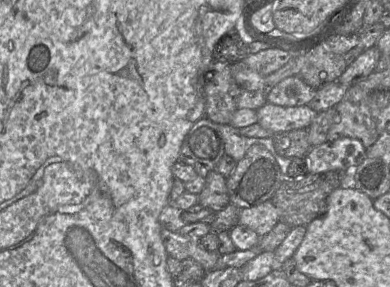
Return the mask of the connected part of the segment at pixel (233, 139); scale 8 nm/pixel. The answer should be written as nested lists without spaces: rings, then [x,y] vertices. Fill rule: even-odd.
[[[218,124],[218,126],[224,142],[226,155],[232,157],[236,162],[238,162],[245,156],[251,146],[256,144],[262,145],[273,155],[281,168],[283,177],[285,178],[287,167],[292,159],[282,157],[276,153],[272,138],[245,137],[239,133],[238,129],[230,126],[229,124]]]

